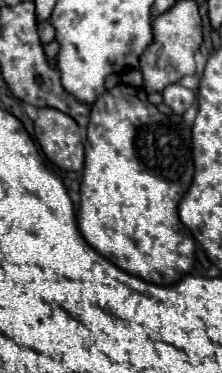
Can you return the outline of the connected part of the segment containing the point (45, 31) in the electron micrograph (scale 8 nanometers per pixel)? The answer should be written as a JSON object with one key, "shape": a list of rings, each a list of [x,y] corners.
{"shape":[[[44,21],[44,23],[38,25],[38,35],[40,35],[40,43],[42,43],[42,45],[48,45],[48,43],[54,39],[56,31],[52,29],[50,21]]]}

